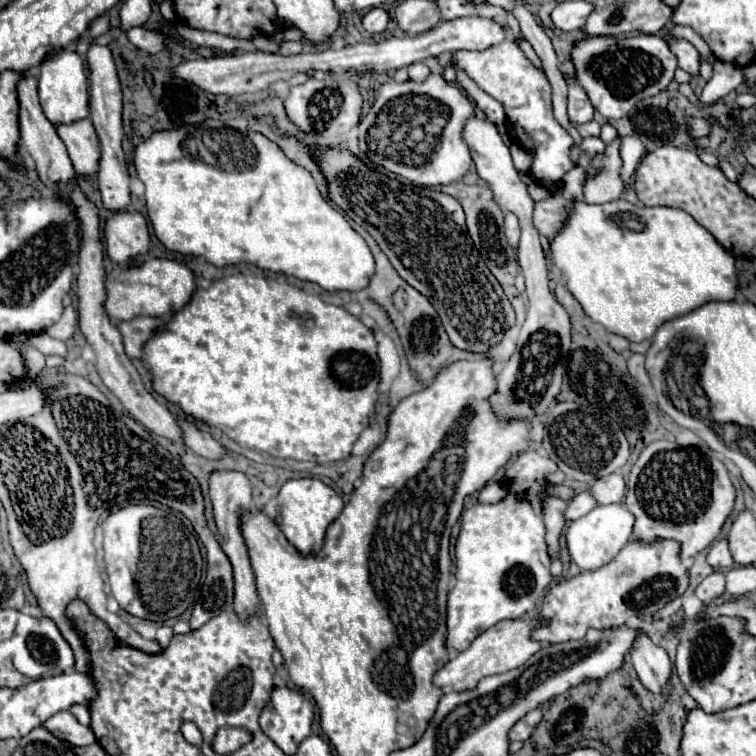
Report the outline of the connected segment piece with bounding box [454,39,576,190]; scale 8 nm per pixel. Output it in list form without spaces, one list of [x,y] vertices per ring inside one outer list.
[[[509,39],[488,50],[458,50],[454,52],[454,64],[462,68],[468,78],[478,84],[480,90],[484,90],[504,106],[514,142],[530,152],[534,158],[530,168],[530,176],[534,178],[534,182],[548,190],[558,190],[564,174],[576,166],[570,158],[570,148],[574,142],[552,116],[550,84],[544,70],[536,70],[526,54]]]

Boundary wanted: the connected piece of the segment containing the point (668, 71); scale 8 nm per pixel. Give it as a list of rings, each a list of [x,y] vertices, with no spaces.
[[[648,34],[630,38],[586,38],[574,46],[572,62],[576,66],[576,80],[586,90],[592,106],[610,120],[624,118],[638,100],[662,92],[674,80],[678,68],[670,46],[660,36]]]

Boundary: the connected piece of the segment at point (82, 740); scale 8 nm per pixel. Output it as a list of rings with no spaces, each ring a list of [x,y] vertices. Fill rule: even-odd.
[[[58,712],[58,714],[50,716],[42,724],[42,728],[52,732],[56,738],[70,742],[72,746],[88,746],[88,744],[96,742],[94,732],[88,726],[82,726],[70,712]]]

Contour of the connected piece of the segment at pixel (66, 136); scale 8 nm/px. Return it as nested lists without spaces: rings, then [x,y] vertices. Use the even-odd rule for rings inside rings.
[[[84,118],[72,124],[58,124],[56,132],[70,154],[74,170],[84,178],[92,178],[100,160],[100,142],[92,122]]]

